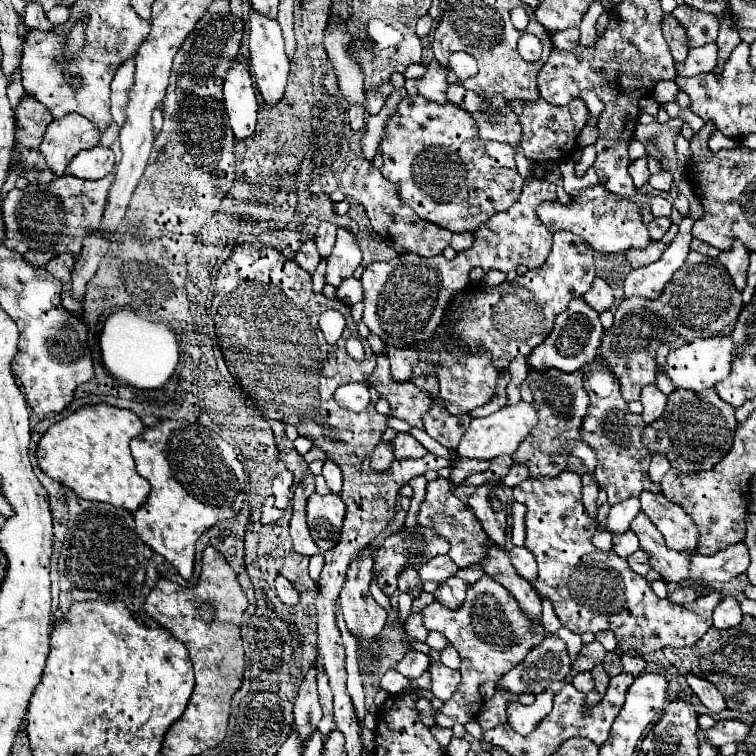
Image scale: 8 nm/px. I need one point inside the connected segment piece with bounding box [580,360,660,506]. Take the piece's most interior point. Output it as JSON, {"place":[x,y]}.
{"place":[609,428]}

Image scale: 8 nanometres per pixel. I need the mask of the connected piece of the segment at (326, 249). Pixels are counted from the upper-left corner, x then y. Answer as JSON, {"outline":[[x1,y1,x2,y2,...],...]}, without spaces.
{"outline":[[322,222,316,232,316,246,322,258,328,258,336,240,336,224,332,222]]}

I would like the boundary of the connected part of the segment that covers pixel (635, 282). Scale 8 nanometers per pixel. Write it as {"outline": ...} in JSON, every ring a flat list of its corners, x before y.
{"outline":[[684,180,684,182,678,186,678,191,690,200,690,214,682,218,682,222,680,222,680,232,676,234,676,238,672,240,672,244,664,250,664,254,662,254,662,258,660,258,658,262,652,262,652,264,642,266,642,268,634,268,634,270,626,276,626,280,624,280,624,294,626,294,626,296,656,298,656,296,664,290,664,286,670,282,672,274,684,264,684,260,686,260,686,256,688,256,688,252,690,252,690,242,692,242,692,232,690,232,690,230,692,230,692,224,704,214,704,206,702,206,702,202,696,198,689,180]]}

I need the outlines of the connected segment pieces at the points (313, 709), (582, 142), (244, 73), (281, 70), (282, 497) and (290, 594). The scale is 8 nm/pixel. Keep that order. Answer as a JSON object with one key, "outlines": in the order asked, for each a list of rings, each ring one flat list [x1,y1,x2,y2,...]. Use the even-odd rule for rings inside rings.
{"outlines":[[[312,666,308,674,304,676,304,682,298,690,296,702,294,702,294,728,300,730,300,738,306,740,318,726,322,708,318,702,318,690,316,690,316,674,318,668]],[[584,126,582,132,580,132,580,136,578,136,578,146,584,148,588,144,594,144,596,138,598,138,598,128,596,126]],[[232,60,224,78,224,104,230,126,238,140,246,140,256,128,258,98,244,62]],[[250,10,250,66,252,66,252,74,254,74,254,80,256,80,256,86,262,94,262,98,268,104,276,104,284,94,290,60,284,52,280,24,256,10]],[[284,470,280,472,274,480,272,480,272,490,274,490,274,506,284,510,288,506,288,492,290,492,290,486,292,486,292,472]],[[278,574,278,578,276,578,276,594,284,604,298,604,296,588,282,574]]]}

